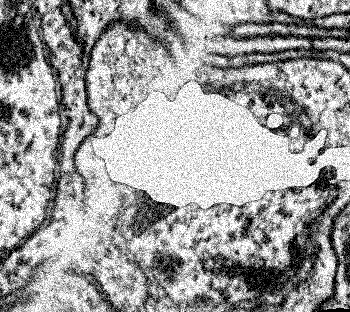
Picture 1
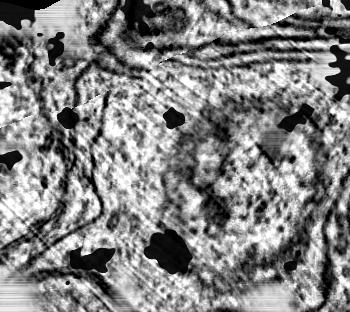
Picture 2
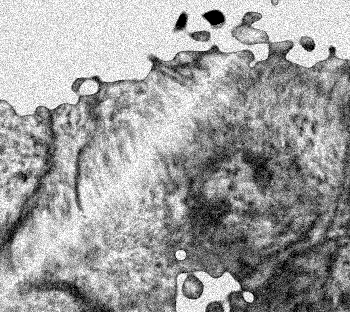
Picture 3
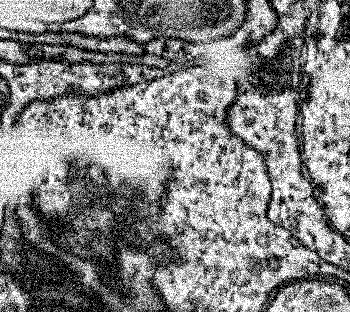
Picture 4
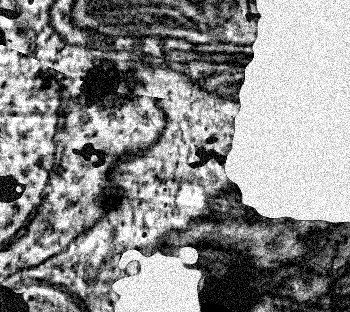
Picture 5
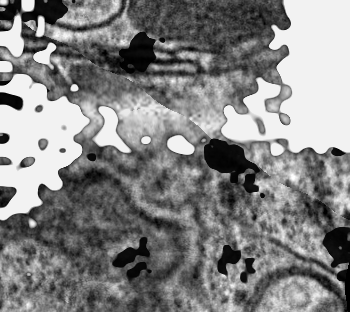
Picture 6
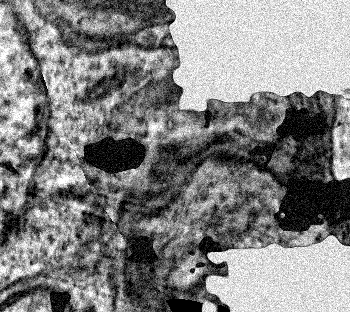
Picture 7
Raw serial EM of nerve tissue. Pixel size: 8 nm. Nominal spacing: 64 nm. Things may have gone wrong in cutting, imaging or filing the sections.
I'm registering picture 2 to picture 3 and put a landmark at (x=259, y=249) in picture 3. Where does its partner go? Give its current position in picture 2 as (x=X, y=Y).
(x=264, y=244)

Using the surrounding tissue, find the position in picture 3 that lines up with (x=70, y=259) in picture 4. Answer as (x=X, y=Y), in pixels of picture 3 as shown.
(x=288, y=254)

